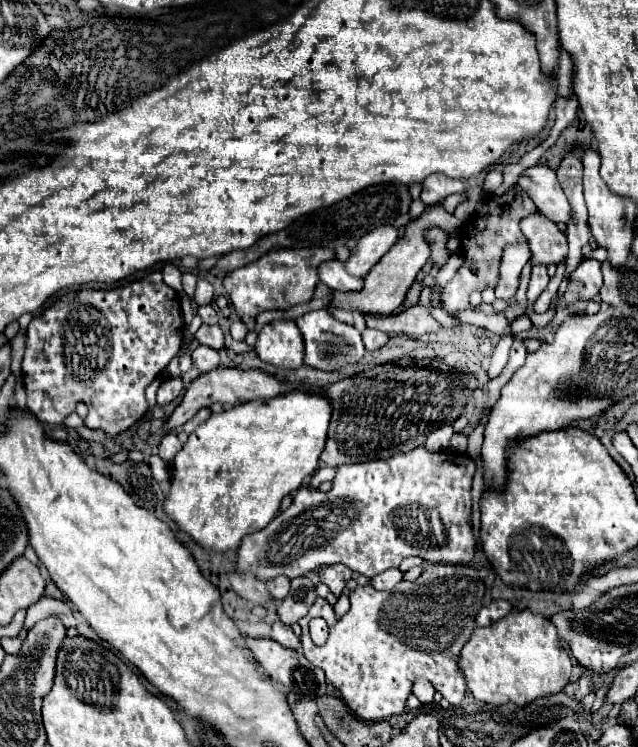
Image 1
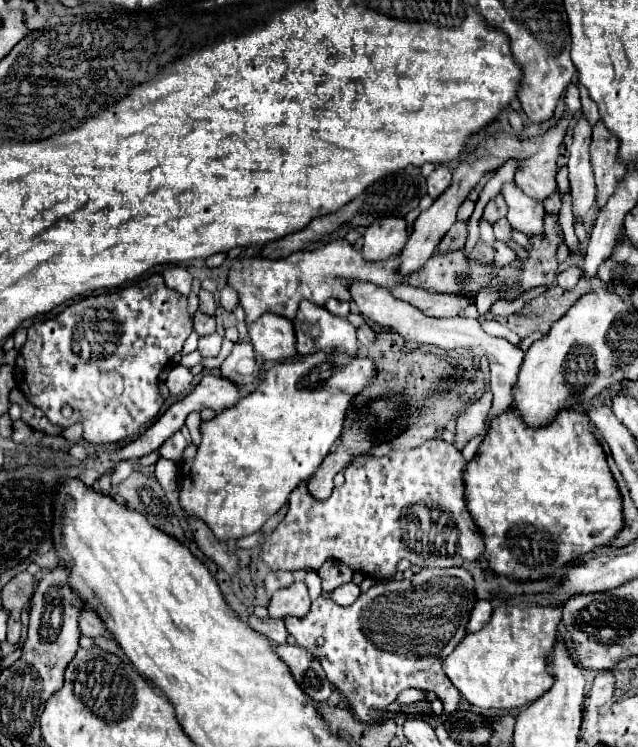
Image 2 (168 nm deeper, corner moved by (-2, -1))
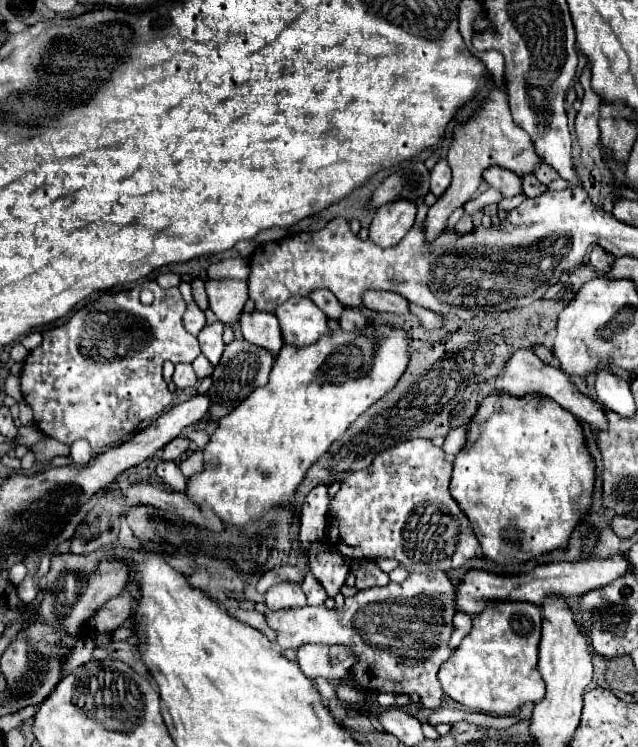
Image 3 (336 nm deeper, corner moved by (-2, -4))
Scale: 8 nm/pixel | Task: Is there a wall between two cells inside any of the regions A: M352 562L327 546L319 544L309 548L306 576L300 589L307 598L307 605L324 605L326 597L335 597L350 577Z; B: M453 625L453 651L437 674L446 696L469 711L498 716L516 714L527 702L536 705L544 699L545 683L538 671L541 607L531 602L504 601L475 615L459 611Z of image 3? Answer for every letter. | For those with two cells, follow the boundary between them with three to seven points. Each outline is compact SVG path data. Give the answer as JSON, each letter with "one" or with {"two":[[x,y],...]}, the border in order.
{"A":{"two":[[307,567],[321,584],[327,595]]},"B":{"two":[[473,615],[471,629],[453,649]]}}

